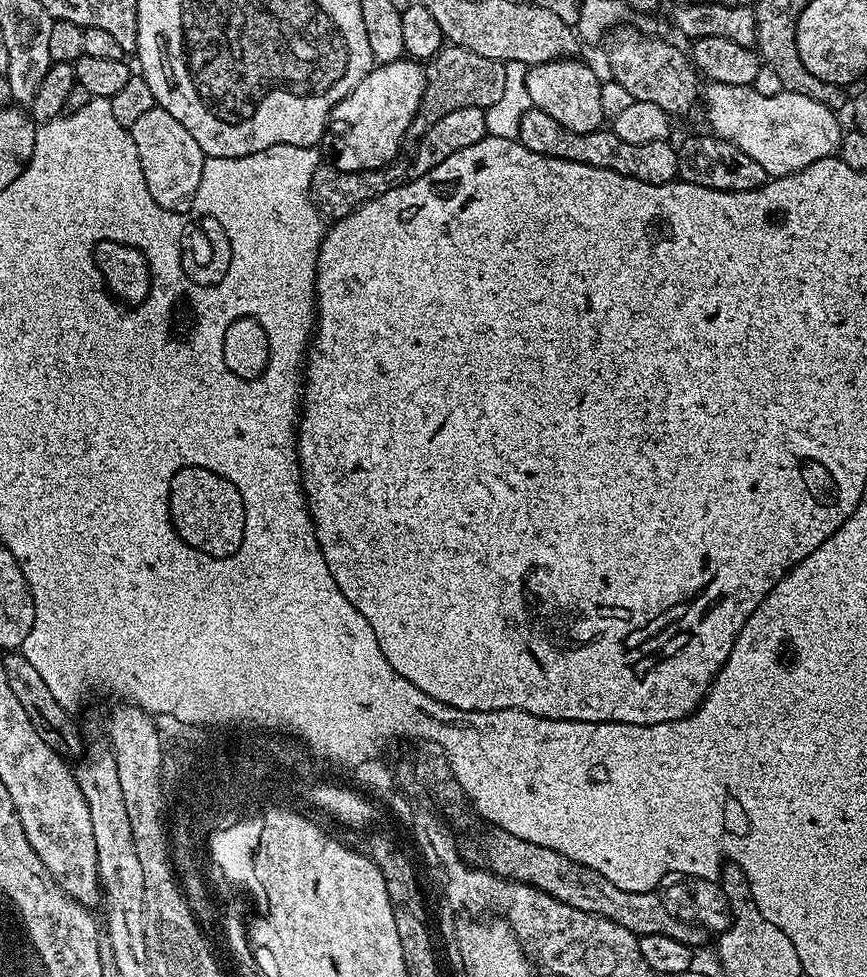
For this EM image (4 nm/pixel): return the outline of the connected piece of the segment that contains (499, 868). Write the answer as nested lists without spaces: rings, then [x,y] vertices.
[[[489,829],[488,834],[474,843],[476,865],[485,867],[506,880],[518,881],[520,884],[532,885],[551,897],[558,898],[576,910],[583,910],[596,917],[606,918],[630,930],[638,938],[650,934],[663,934],[680,941],[680,932],[684,932],[684,920],[673,916],[664,909],[662,899],[657,891],[626,891],[615,887],[608,878],[603,878],[596,870],[582,866],[537,843],[515,838],[508,831]]]

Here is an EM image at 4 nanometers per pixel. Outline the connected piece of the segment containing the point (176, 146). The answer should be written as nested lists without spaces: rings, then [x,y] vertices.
[[[158,107],[142,114],[132,123],[129,132],[138,152],[143,181],[154,202],[170,213],[188,212],[202,178],[202,167],[207,160],[198,142],[187,132],[186,126]]]

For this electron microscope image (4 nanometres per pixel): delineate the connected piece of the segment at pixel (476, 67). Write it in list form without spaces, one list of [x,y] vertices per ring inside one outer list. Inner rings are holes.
[[[445,46],[427,61],[428,81],[420,99],[420,108],[416,112],[412,125],[408,127],[408,136],[419,138],[446,114],[453,110],[462,110],[465,106],[478,106],[487,110],[502,98],[502,90],[506,87],[505,61],[494,58],[482,58],[482,54],[474,54],[474,50],[466,50],[455,46]]]

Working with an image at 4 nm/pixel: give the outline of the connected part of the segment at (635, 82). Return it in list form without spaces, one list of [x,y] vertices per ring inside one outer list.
[[[632,34],[629,40],[620,40],[608,56],[611,79],[622,86],[634,100],[652,102],[667,114],[680,116],[692,107],[697,107],[702,96],[701,85],[696,85],[698,76],[690,67],[689,57],[676,44],[663,40],[657,34]]]

